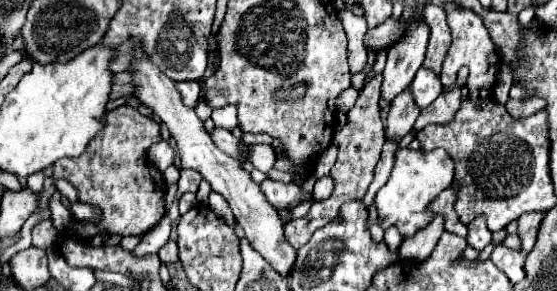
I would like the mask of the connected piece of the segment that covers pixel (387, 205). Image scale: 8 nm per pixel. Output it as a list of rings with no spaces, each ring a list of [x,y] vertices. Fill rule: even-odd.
[[[399,148],[391,178],[377,192],[377,198],[375,198],[375,208],[379,214],[381,228],[387,230],[389,226],[395,226],[403,238],[415,236],[433,220],[435,214],[429,212],[429,204],[439,196],[439,192],[449,188],[451,182],[453,182],[453,160],[443,150],[413,152],[409,148]]]

